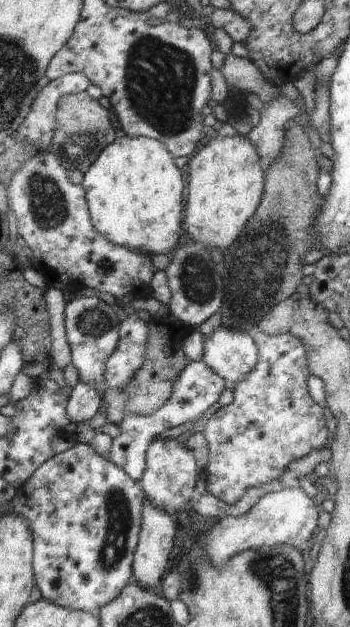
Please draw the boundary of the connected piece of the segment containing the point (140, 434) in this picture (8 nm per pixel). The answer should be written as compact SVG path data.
M204 360L193 362L178 374L179 382L173 386L173 392L167 402L149 416L139 416L132 414L126 416L123 422L117 427L120 429L120 435L113 439L113 444L108 455L105 458L123 469L132 480L139 482L142 479L146 469L146 454L154 438L170 427L188 423L188 421L197 421L204 415L204 412L218 401L222 391L229 387L234 391L235 384L228 383L223 377L220 377Z

